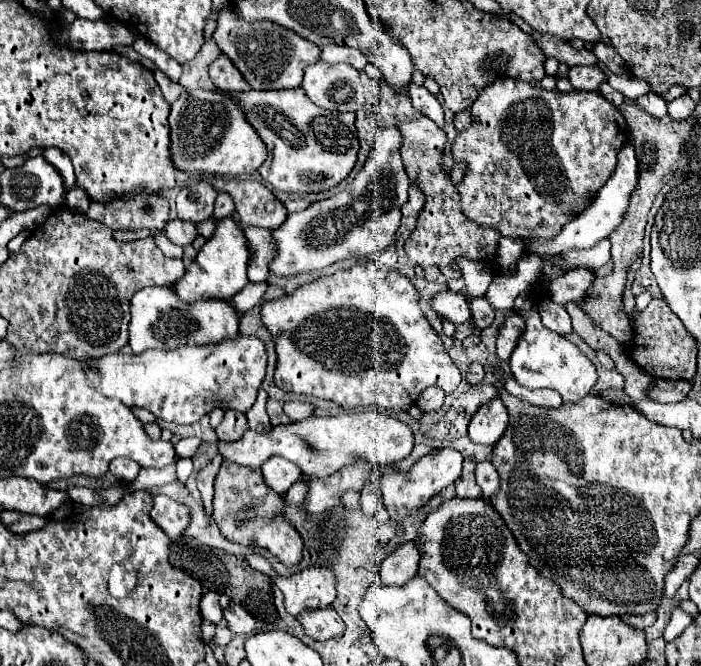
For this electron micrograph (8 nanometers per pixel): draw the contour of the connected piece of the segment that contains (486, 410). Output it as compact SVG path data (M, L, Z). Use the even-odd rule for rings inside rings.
M500 397L482 405L468 425L468 435L474 443L494 445L508 427L508 411Z

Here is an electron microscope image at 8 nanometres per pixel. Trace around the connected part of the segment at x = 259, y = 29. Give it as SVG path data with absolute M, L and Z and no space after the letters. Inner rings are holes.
M226 5L218 15L218 25L214 31L214 41L224 55L240 69L244 79L252 89L292 89L302 83L302 73L308 65L318 61L320 47L314 47L310 41L282 29L280 25L270 25L268 21L262 25L242 25L234 13L230 13L230 5Z

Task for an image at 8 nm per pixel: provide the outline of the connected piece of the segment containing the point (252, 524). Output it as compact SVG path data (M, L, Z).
M224 461L214 481L212 517L218 523L222 535L236 543L242 545L252 543L264 547L286 565L294 565L302 559L302 539L298 537L298 531L294 531L284 521L282 497L264 483L260 469L246 469L244 465Z

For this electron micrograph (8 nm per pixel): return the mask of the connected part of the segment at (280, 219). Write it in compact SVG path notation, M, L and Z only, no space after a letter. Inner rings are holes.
M216 177L206 179L218 191L228 191L232 195L244 227L264 227L274 231L288 219L286 207L272 195L268 187L258 181L222 181Z

